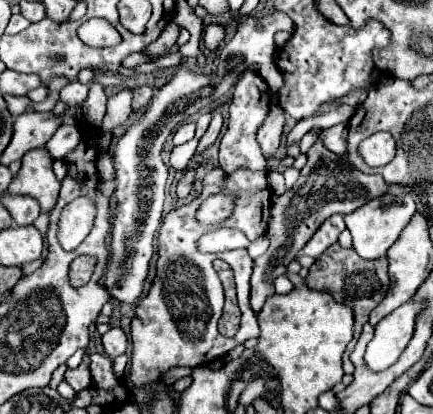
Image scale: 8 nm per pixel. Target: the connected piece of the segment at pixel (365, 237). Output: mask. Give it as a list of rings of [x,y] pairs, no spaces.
[[[393,188],[387,194],[383,194],[375,200],[369,200],[365,206],[361,206],[359,210],[345,216],[347,230],[353,236],[353,250],[365,260],[377,260],[377,258],[385,256],[387,250],[397,242],[401,230],[405,228],[405,224],[411,220],[413,214],[415,214],[413,196],[393,192]]]

